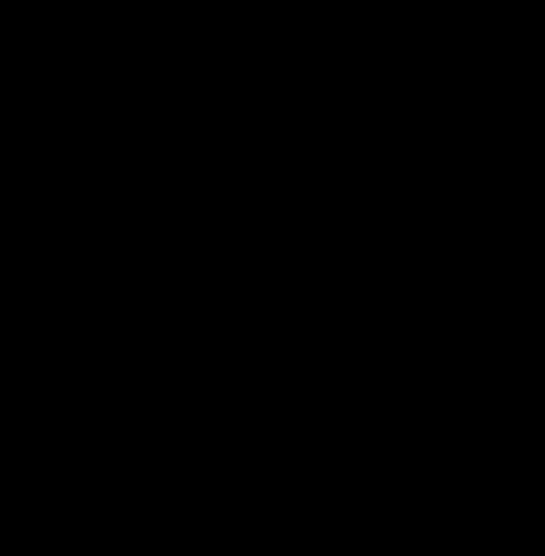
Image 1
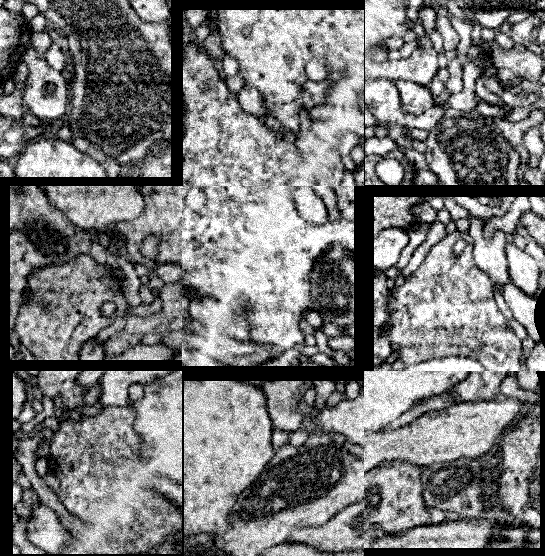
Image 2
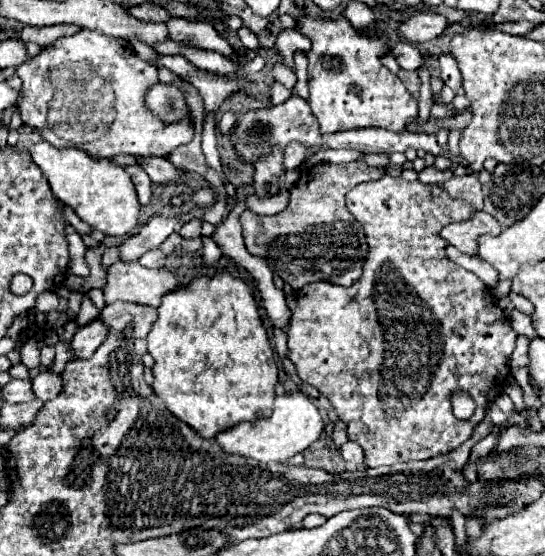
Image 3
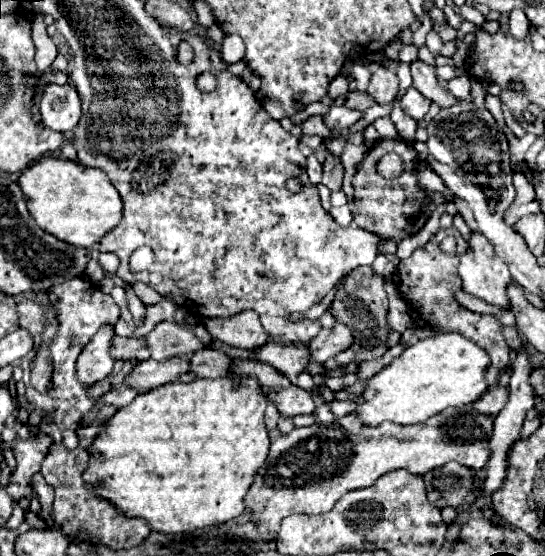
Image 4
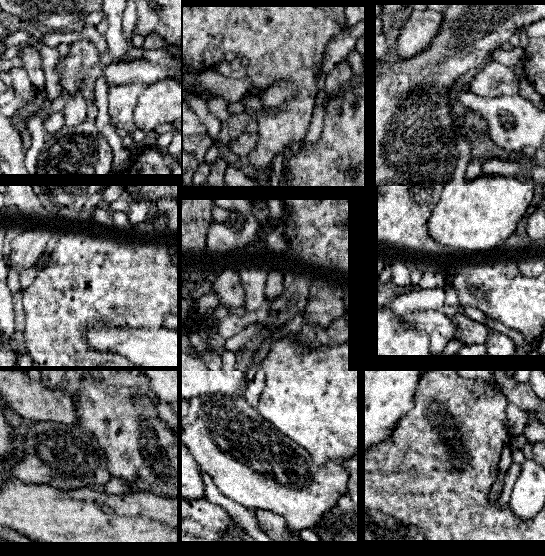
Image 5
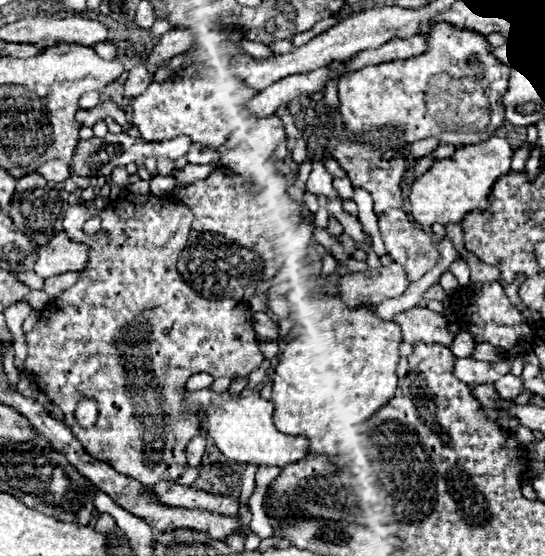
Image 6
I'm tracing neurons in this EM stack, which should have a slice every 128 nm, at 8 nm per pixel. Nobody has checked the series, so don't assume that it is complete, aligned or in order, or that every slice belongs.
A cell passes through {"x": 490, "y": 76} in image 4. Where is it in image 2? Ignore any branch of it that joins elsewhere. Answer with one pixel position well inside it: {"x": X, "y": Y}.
{"x": 521, "y": 63}

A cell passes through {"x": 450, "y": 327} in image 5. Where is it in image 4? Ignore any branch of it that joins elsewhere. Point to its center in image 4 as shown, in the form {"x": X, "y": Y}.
{"x": 208, "y": 362}

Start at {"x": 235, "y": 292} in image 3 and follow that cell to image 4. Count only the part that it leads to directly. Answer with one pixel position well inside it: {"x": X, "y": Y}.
{"x": 181, "y": 457}

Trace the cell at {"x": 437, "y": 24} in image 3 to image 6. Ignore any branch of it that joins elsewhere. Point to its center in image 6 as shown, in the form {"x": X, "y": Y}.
{"x": 42, "y": 33}

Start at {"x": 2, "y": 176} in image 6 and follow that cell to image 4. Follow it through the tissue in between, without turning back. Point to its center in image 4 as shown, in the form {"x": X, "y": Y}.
{"x": 533, "y": 227}

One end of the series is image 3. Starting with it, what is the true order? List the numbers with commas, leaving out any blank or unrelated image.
3, 6, 5, 2, 4

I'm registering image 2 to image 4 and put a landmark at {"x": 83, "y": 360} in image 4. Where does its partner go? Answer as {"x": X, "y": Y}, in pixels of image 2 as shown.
{"x": 95, "y": 343}

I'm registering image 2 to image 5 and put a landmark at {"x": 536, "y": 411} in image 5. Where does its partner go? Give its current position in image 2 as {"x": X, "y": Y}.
{"x": 26, "y": 439}

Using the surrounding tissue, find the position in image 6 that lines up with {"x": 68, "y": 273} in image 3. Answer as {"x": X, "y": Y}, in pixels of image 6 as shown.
{"x": 473, "y": 265}

